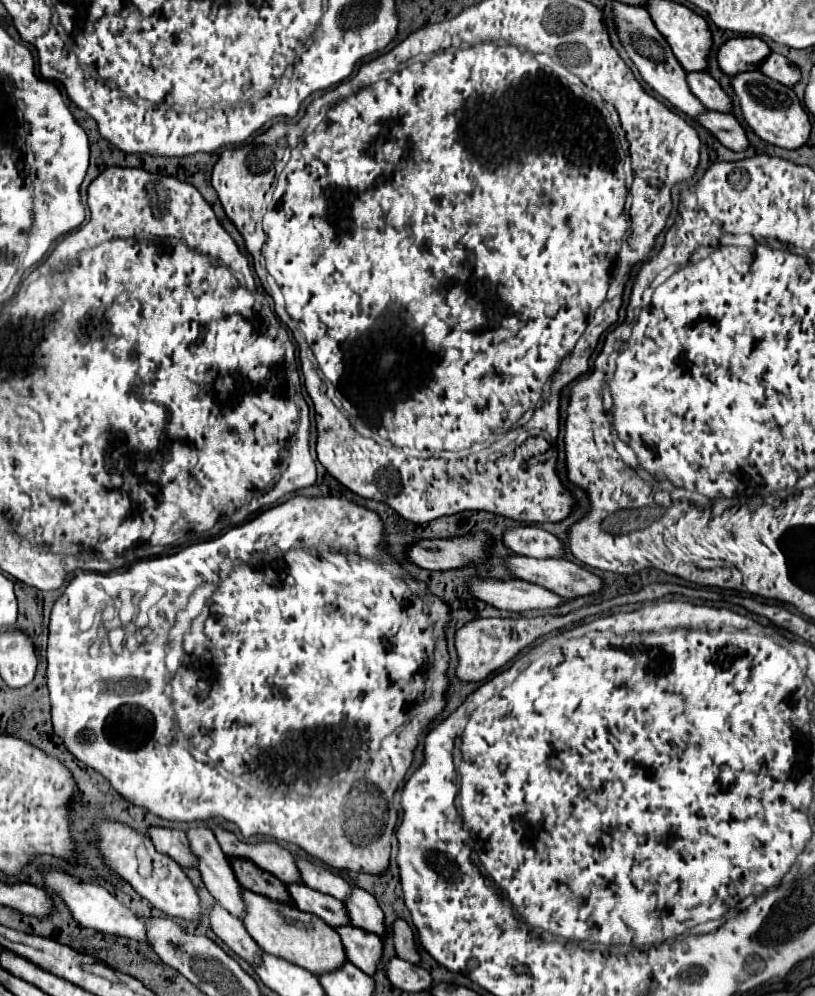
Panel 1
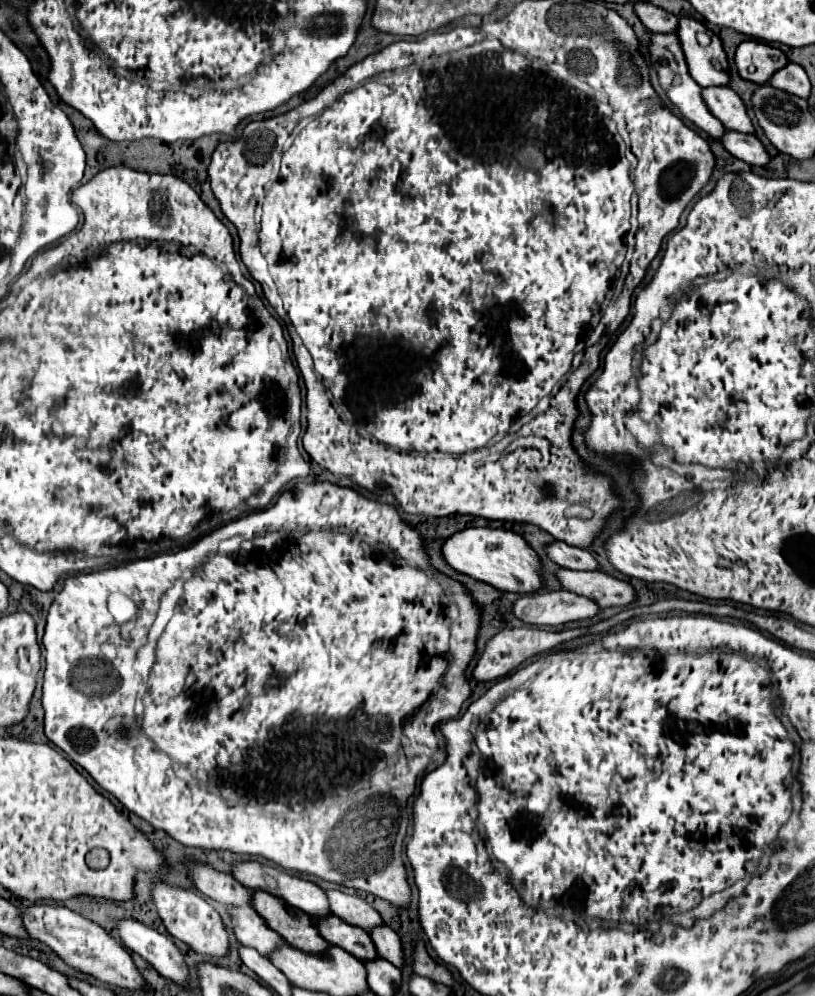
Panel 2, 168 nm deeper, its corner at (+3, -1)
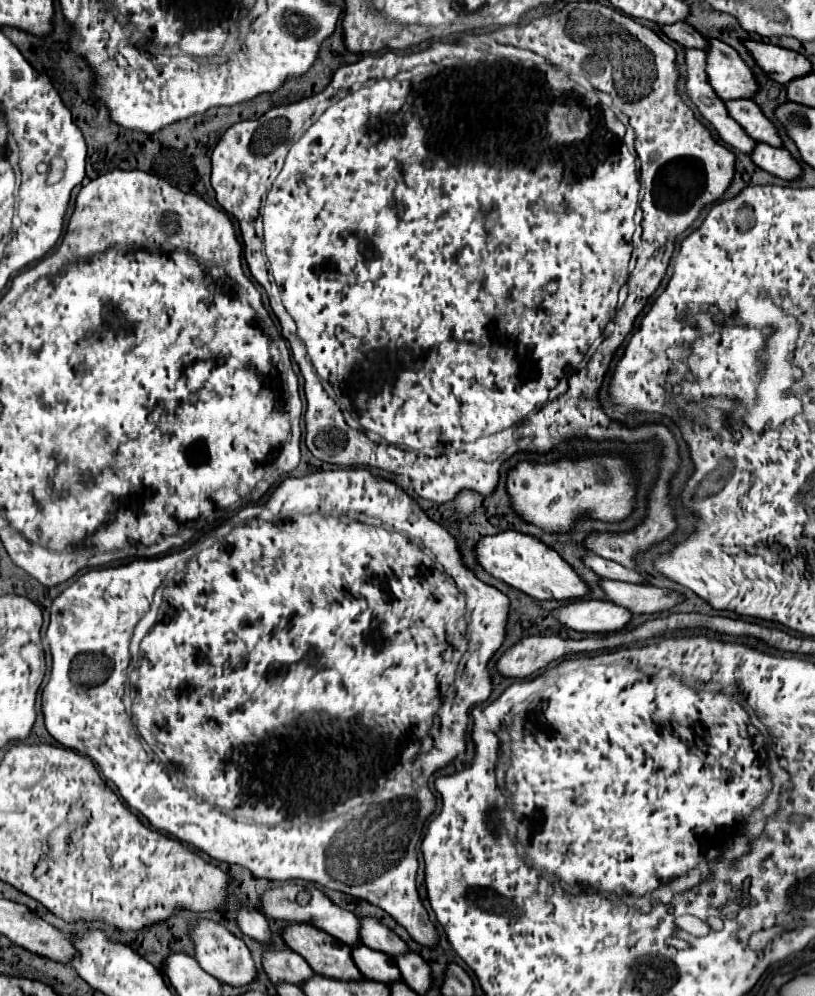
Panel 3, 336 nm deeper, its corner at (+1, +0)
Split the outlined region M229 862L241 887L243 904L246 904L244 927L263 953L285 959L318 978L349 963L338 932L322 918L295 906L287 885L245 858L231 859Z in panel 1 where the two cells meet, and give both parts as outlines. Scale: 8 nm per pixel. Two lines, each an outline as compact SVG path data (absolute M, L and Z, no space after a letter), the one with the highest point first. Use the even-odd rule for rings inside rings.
M245 858L231 859L229 862L241 889L275 899L276 902L285 902L295 906L287 885L284 885L271 873L260 869L260 867Z
M241 889L241 892L243 904L246 904L244 927L254 942L262 948L263 953L285 959L318 978L349 963L338 932L322 921L322 918L305 913L305 910L300 910L297 906L276 902L275 899L252 893L250 890Z

